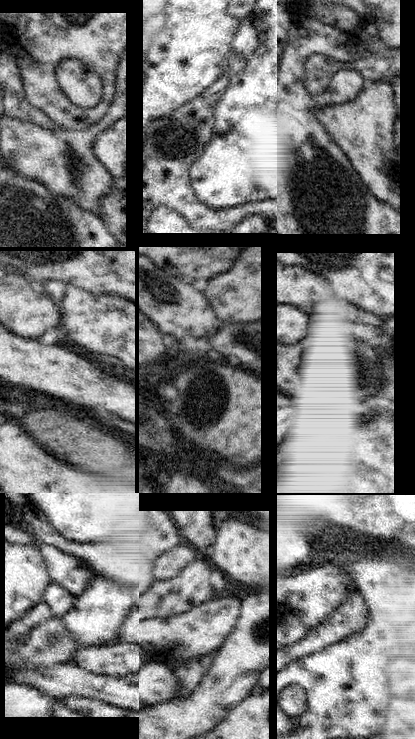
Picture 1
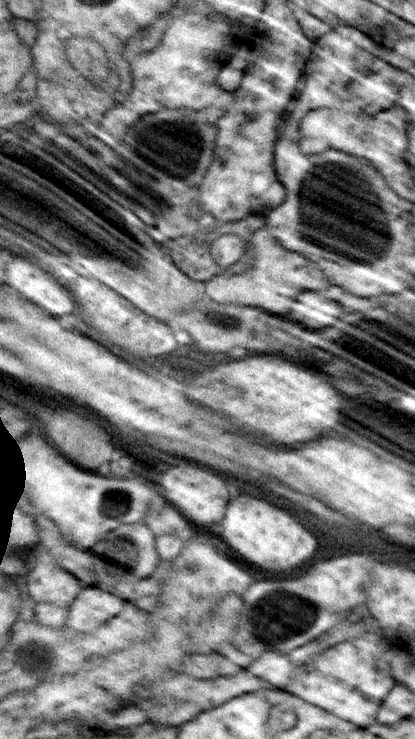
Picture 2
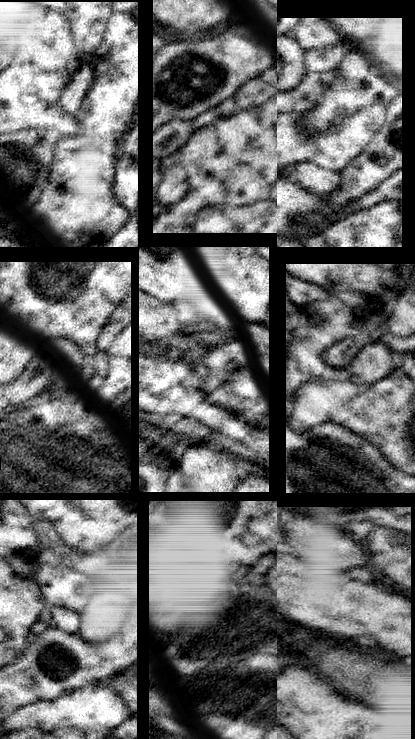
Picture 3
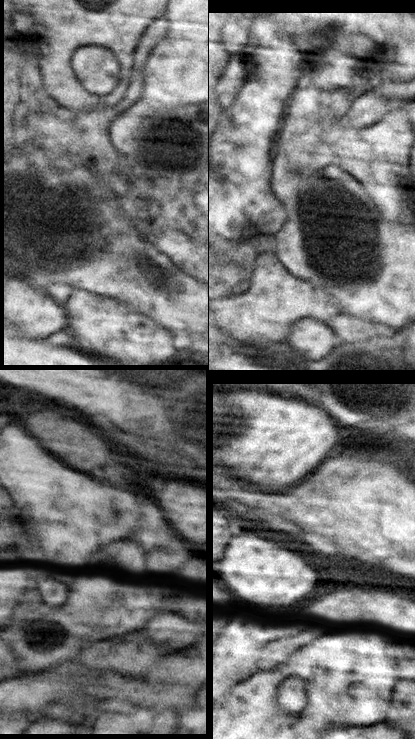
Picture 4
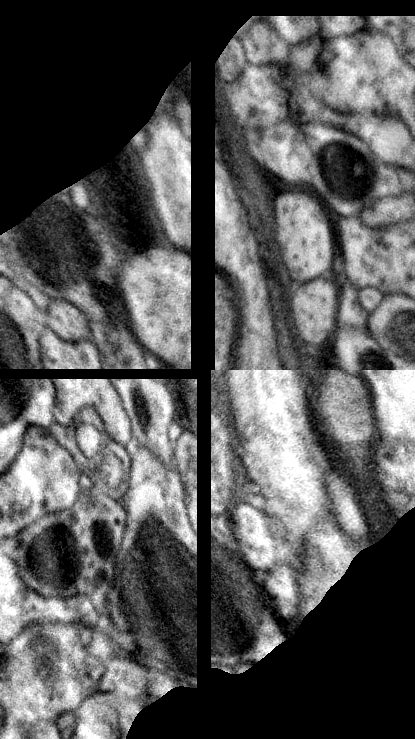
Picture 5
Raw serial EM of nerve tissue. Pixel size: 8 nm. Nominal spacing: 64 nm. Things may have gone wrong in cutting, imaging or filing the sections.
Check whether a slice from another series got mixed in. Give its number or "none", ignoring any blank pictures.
none

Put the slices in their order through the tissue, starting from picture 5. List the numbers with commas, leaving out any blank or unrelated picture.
5, 2, 3, 4, 1

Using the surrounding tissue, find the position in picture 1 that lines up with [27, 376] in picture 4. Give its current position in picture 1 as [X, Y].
[25, 374]

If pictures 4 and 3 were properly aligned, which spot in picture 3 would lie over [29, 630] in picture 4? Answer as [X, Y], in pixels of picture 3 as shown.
[45, 658]

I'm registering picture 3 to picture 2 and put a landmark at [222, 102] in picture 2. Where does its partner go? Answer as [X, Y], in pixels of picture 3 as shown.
[63, 123]

